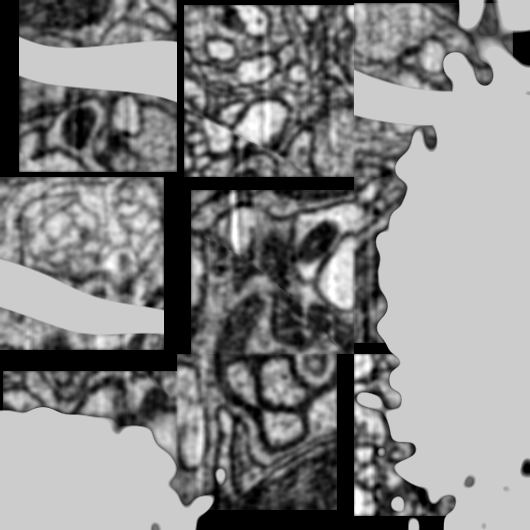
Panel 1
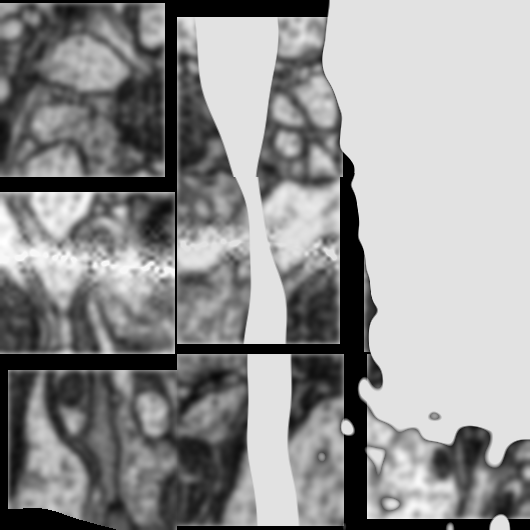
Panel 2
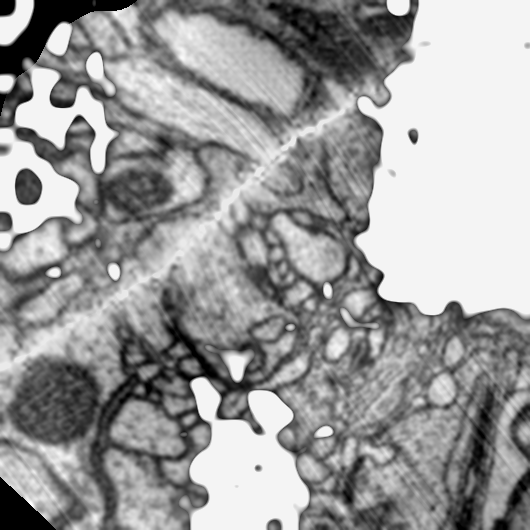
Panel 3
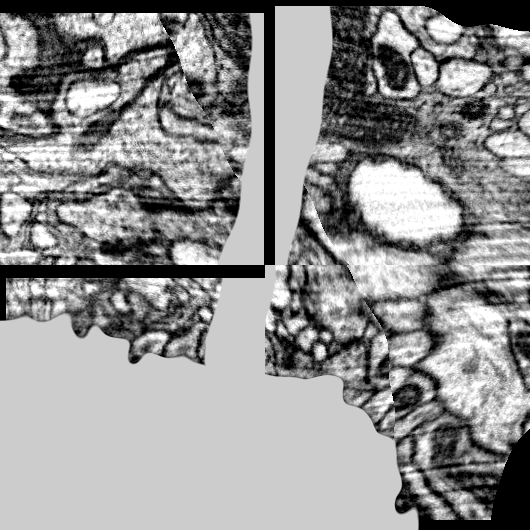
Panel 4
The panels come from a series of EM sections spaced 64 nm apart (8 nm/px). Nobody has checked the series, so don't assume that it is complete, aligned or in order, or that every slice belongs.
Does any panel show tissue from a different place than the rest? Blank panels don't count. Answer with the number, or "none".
2

